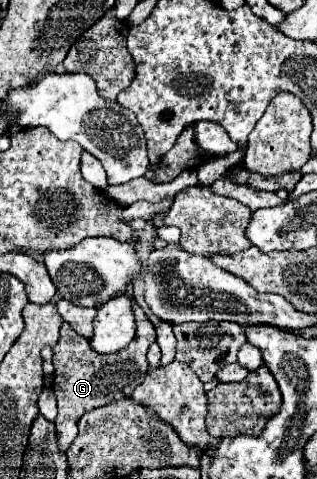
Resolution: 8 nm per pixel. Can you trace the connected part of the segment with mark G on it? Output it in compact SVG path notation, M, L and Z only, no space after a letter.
M134 304L134 316L138 316L138 330L134 340L114 354L98 354L96 350L90 350L90 342L84 340L80 334L76 334L66 322L60 328L60 340L52 348L54 350L54 394L58 400L58 416L54 420L56 432L58 432L58 448L66 452L72 444L72 440L78 434L76 422L90 410L100 408L104 404L116 402L124 396L130 396L134 388L144 382L148 372L146 352L152 342L156 342L156 332L152 322L146 318L142 308Z

